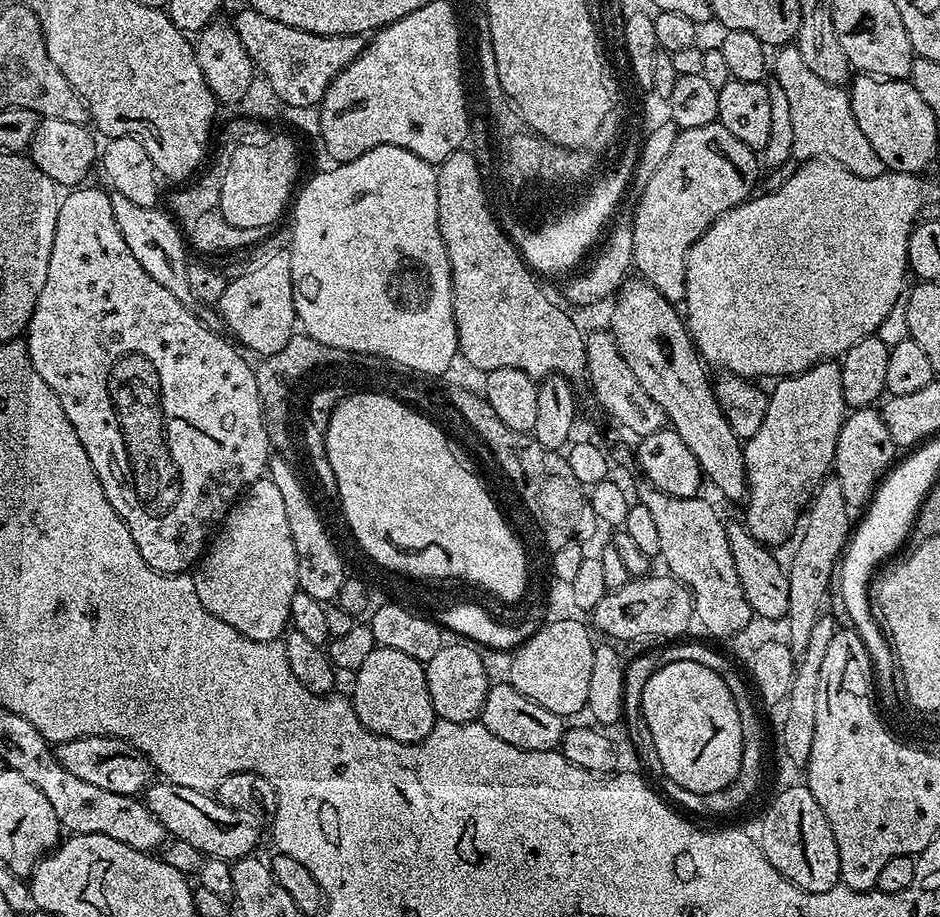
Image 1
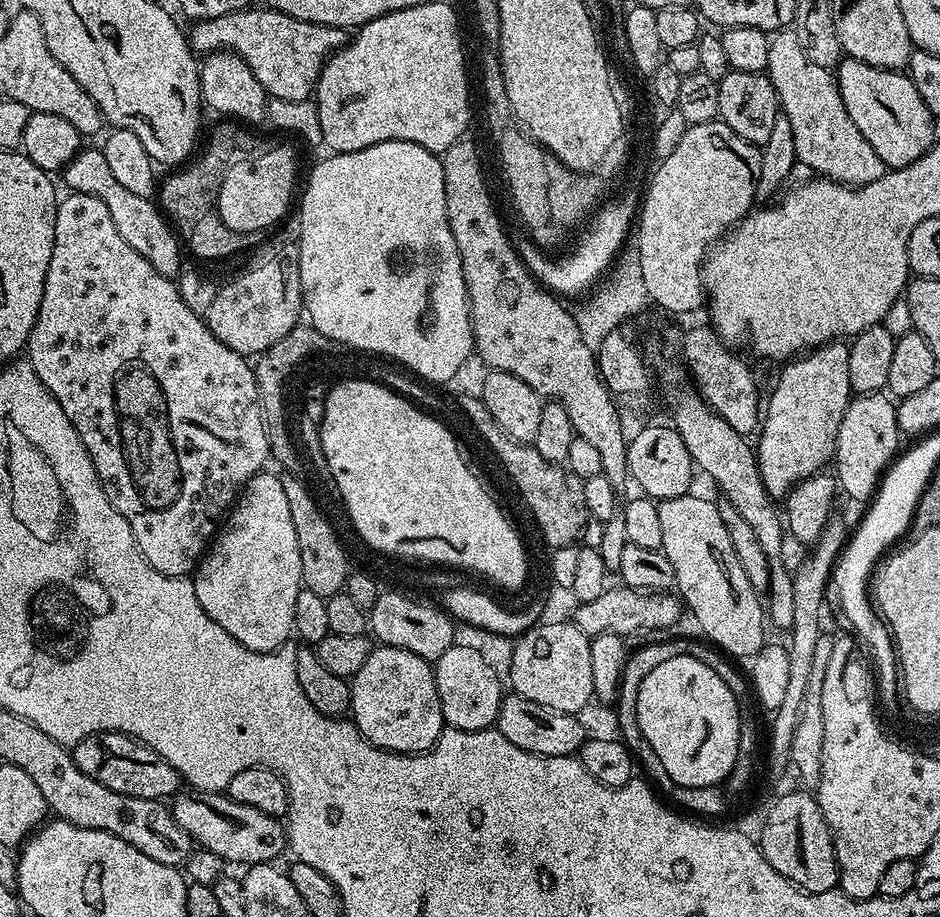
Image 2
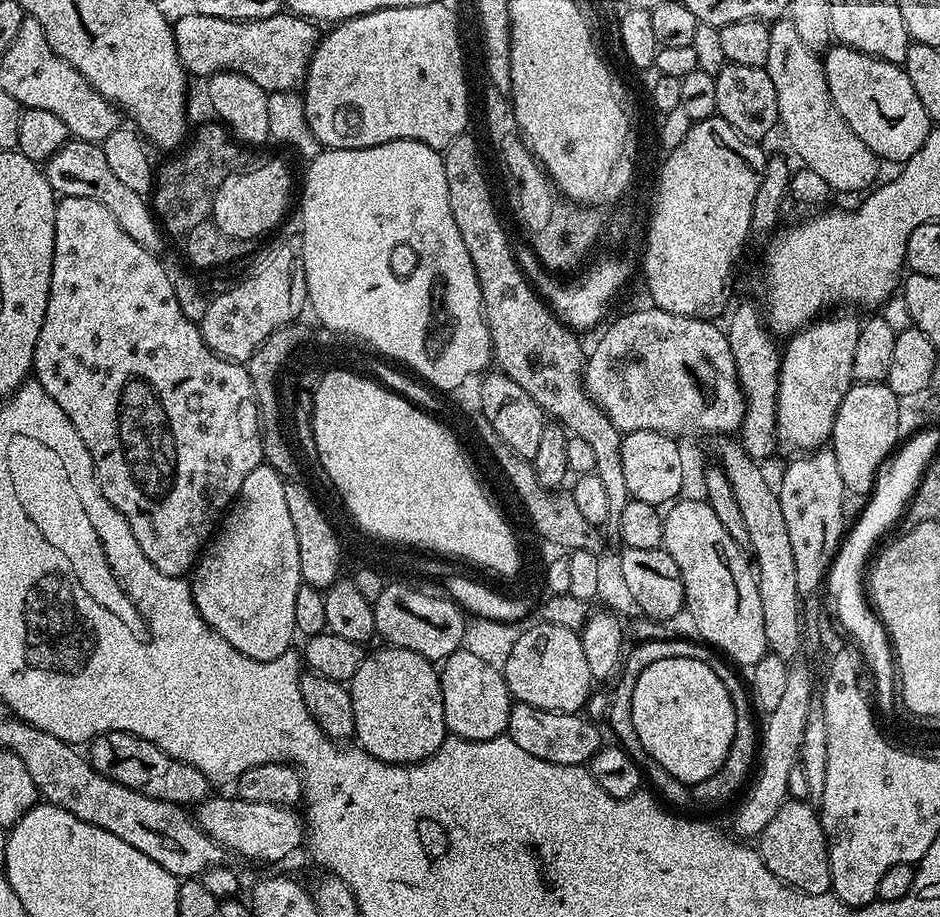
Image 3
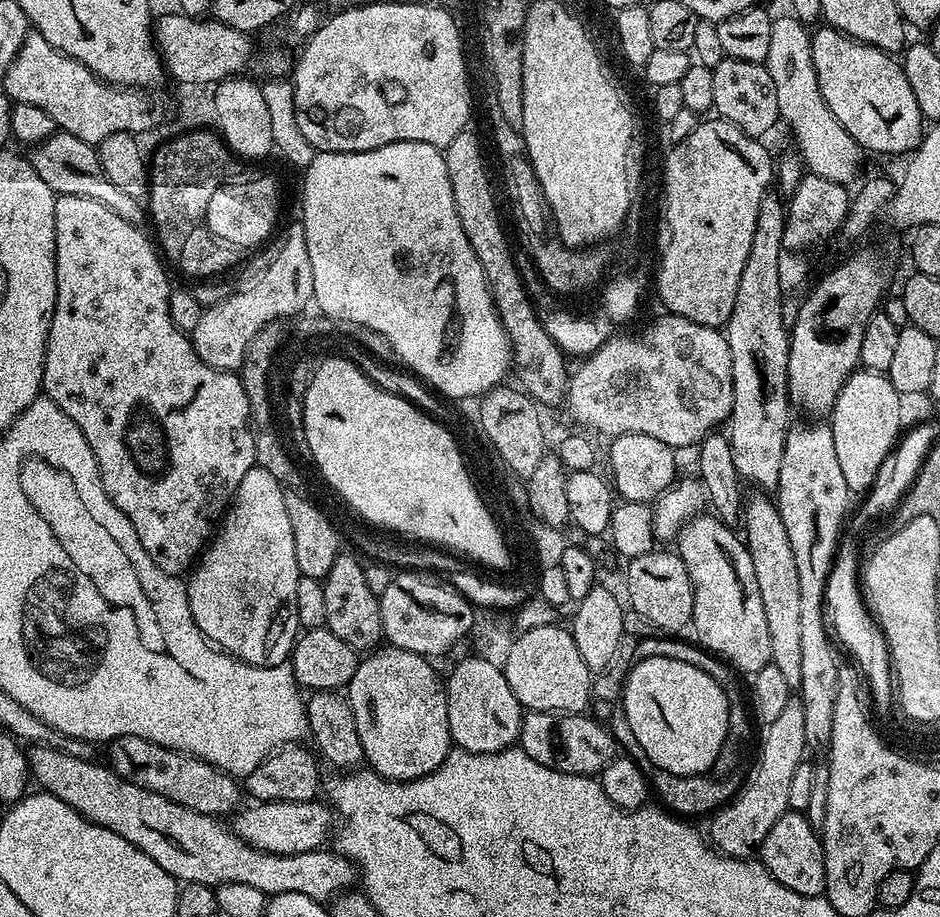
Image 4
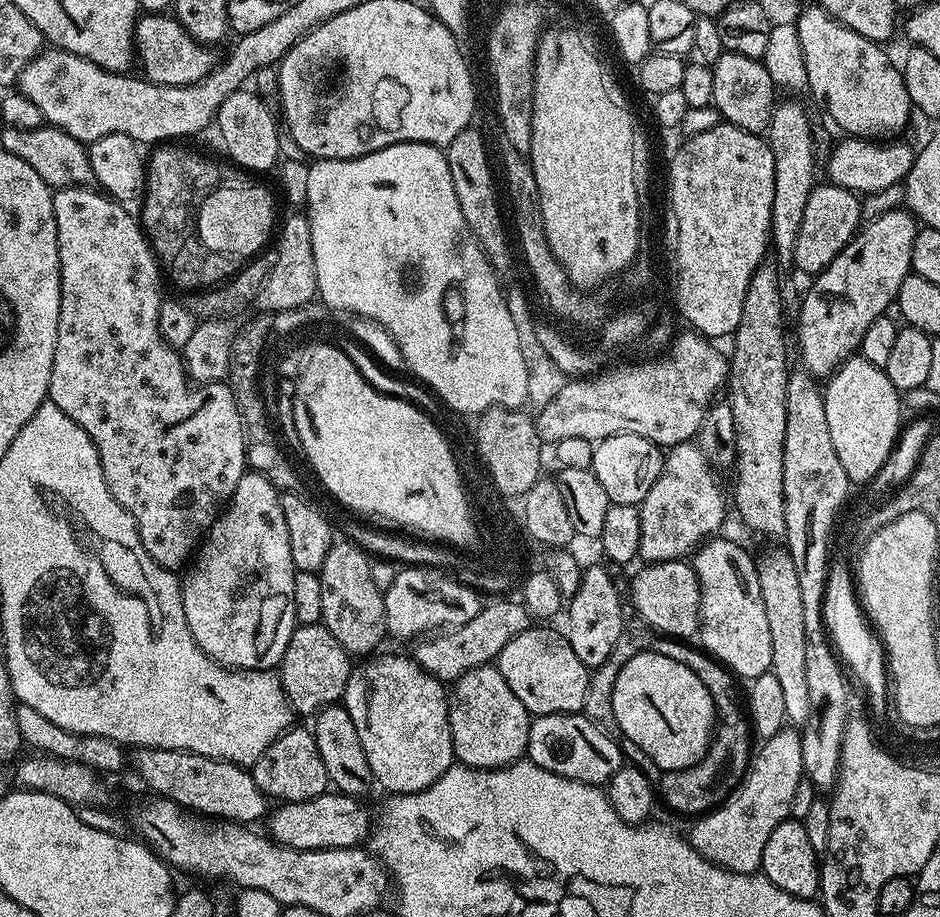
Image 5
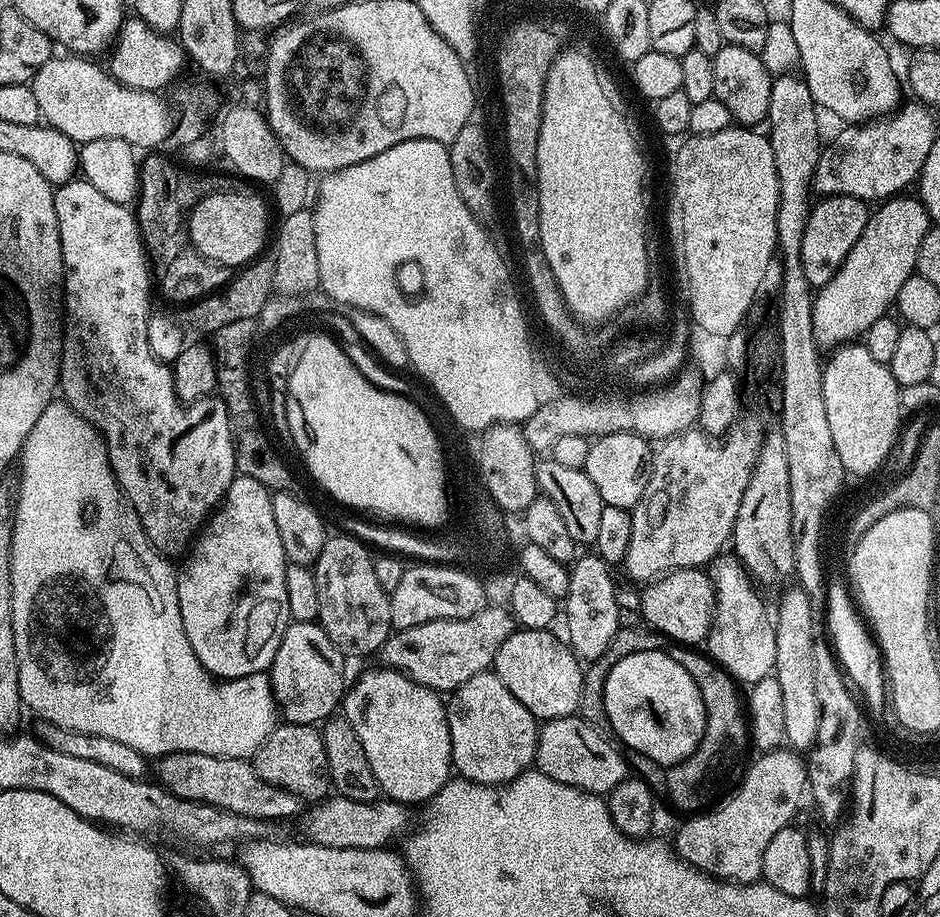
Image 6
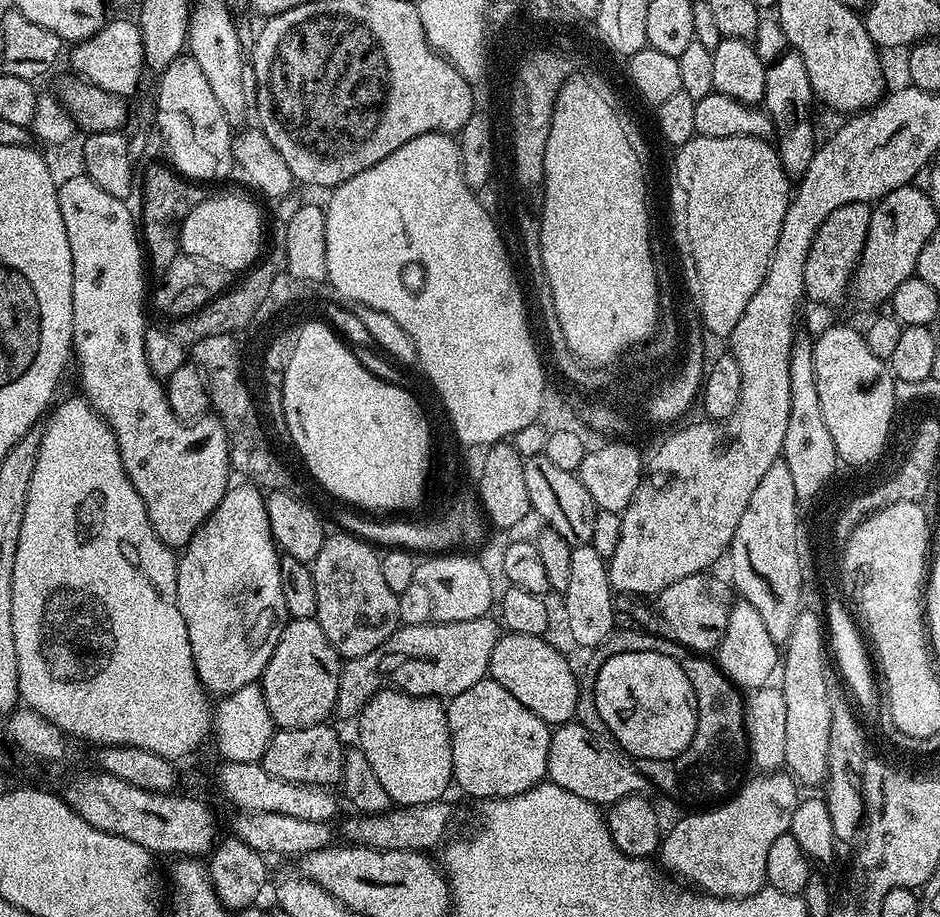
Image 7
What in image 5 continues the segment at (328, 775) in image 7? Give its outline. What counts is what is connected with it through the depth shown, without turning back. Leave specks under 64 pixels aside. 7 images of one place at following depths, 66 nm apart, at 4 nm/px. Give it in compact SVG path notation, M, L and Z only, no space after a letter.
M289 727L269 748L265 748L250 768L258 790L262 790L265 797L285 804L297 804L310 798L318 798L330 788L326 762L322 762L322 754L318 754L318 742L314 734L307 727L296 727Z

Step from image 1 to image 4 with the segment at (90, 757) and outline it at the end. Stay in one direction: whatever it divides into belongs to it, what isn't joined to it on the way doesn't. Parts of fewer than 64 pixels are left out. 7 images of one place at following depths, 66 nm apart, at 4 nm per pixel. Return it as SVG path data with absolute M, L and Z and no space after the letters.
M117 736L107 748L106 764L113 772L134 782L134 786L142 786L154 794L162 794L162 798L170 798L170 802L178 802L178 806L186 806L198 814L224 818L224 815L227 817L235 813L241 803L239 800L242 797L242 788L237 777L228 775L221 768L215 768L213 764L196 756L158 746L137 736Z

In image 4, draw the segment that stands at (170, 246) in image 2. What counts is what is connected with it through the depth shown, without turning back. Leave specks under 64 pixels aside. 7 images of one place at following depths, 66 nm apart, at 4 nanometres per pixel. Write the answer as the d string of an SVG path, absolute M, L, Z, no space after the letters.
M57 130L52 136L46 137L44 141L35 145L31 152L30 163L33 170L38 174L38 178L42 178L42 182L46 182L46 186L52 188L53 192L61 196L94 198L94 202L102 202L102 206L110 206L110 210L114 210L114 214L118 214L118 218L126 218L134 225L139 225L141 223L140 219L145 219L146 212L141 201L130 198L130 194L123 193L118 186L114 186L114 182L110 182L110 178L104 176L99 151L93 145L82 142L82 138L74 138L74 134Z

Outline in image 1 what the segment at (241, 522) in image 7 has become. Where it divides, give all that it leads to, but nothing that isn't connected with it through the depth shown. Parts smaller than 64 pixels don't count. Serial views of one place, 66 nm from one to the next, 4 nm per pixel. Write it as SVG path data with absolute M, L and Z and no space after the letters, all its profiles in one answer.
M261 478L255 480L228 511L210 547L195 565L192 581L198 602L202 602L214 618L222 618L226 626L234 626L234 630L251 640L280 640L290 624L290 598L294 598L298 591L297 574L298 556L290 534L290 518L286 516L282 490L278 490L270 478Z

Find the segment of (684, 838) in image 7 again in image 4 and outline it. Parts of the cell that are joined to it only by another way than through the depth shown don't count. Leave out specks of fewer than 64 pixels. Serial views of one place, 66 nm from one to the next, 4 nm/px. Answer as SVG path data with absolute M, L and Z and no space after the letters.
M790 702L774 722L770 722L764 729L764 737L760 740L760 753L756 756L756 761L752 764L752 769L748 772L748 777L742 780L742 787L737 791L734 799L725 804L711 817L712 836L710 840L719 851L726 856L739 856L748 858L759 849L760 843L770 834L770 826L778 822L785 812L789 811L792 800L792 783L796 780L796 771L800 768L800 759L808 748L806 742L806 714L804 706L799 702Z

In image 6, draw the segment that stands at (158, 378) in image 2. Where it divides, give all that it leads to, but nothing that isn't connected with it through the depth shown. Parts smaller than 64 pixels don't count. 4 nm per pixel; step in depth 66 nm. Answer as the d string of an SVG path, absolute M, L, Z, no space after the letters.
M73 178L67 180L65 184L59 185L53 191L52 197L54 198L54 210L58 214L58 230L60 231L62 258L64 259L64 278L62 281L62 308L64 313L62 316L62 347L60 350L60 378L58 381L59 395L64 403L69 404L82 418L86 418L86 422L90 422L95 426L96 431L104 439L114 478L124 492L124 497L134 506L134 510L146 530L146 538L151 542L152 547L157 548L161 554L169 558L175 558L180 551L183 553L193 543L194 537L204 527L212 513L216 511L220 501L224 499L230 482L238 474L236 469L236 442L233 435L231 416L224 401L216 394L204 396L201 400L196 400L193 404L187 406L181 404L180 399L176 396L171 367L165 361L157 358L150 350L148 320L154 311L154 305L152 305L154 276L150 271L148 253L144 251L144 240L140 236L140 227L136 221L135 211L127 204L110 202L110 198L105 198L98 189L90 186L90 182L86 182L82 178Z

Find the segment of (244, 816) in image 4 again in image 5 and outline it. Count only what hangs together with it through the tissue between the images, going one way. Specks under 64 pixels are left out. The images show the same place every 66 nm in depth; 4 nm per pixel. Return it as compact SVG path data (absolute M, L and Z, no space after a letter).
M329 790L318 798L310 798L297 804L281 803L276 813L273 811L271 839L281 846L294 850L322 850L323 848L354 848L363 845L370 836L370 816L363 808L361 801L355 796L345 796L343 792Z

